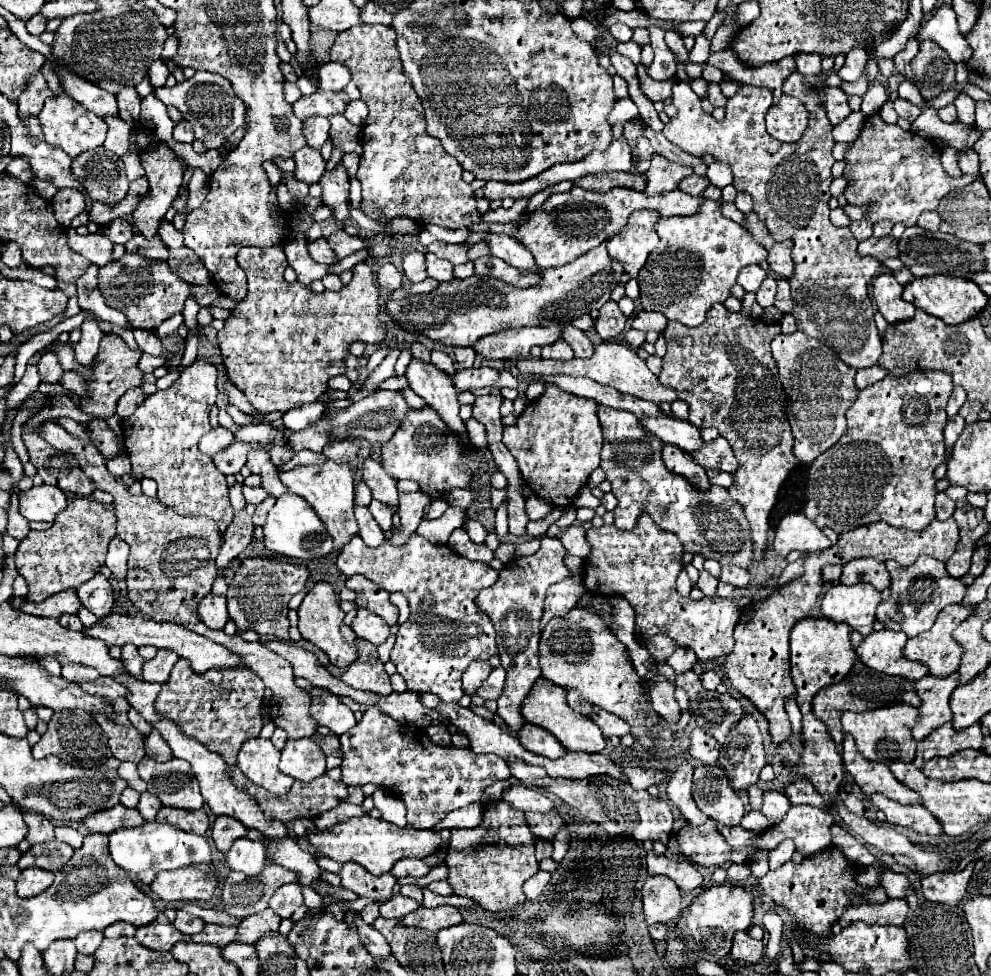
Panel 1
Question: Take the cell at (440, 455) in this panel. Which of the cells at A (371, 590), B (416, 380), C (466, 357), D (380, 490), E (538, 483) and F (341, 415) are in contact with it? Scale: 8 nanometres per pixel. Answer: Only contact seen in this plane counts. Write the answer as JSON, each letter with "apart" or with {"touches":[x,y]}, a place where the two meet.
{"A":"apart","B":{"touches":[446,427]},"C":"apart","D":{"touches":[387,473]},"E":"apart","F":{"touches":[397,427]}}

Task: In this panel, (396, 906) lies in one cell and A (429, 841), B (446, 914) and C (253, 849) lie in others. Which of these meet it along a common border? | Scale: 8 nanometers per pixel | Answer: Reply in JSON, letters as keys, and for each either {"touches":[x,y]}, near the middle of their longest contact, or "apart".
{"A":"apart","B":{"touches":[410,912]},"C":"apart"}

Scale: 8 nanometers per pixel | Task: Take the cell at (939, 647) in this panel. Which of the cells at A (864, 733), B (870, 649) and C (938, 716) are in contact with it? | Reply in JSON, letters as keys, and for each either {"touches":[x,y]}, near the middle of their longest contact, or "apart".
{"A":"apart","B":{"touches":[910,660]},"C":{"touches":[940,677]}}

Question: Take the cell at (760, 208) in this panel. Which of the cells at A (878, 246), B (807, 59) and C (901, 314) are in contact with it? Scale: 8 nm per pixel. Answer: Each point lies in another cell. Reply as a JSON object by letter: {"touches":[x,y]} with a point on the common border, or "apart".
{"A":{"touches":[867,254]},"B":{"touches":[806,74]},"C":{"touches":[871,294]}}

